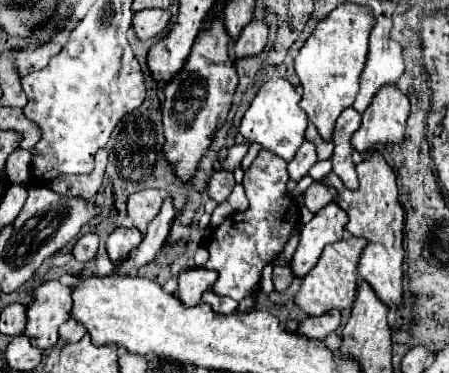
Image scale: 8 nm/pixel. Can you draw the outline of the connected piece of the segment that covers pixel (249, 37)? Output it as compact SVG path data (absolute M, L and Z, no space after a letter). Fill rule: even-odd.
M251 21L235 41L237 57L253 57L267 47L267 25L263 21Z

